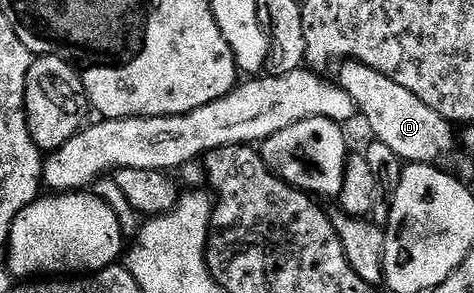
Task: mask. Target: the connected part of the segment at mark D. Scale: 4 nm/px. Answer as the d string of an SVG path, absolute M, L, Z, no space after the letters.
M347 61L337 76L339 86L353 97L356 112L367 122L367 127L372 131L378 142L389 145L397 157L413 163L438 164L442 155L447 155L457 147L457 131L450 119L443 119L441 113L429 109L421 97L409 93L402 85L397 85L385 73L377 73L377 69L369 69L364 63Z

